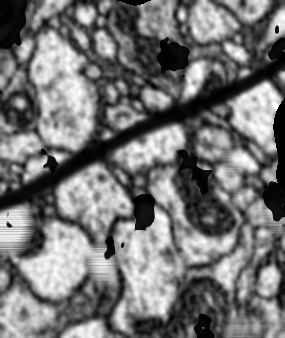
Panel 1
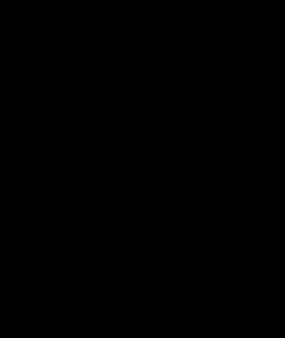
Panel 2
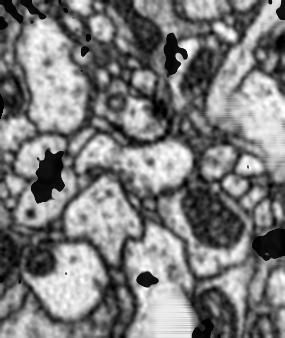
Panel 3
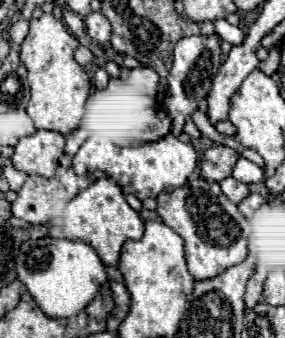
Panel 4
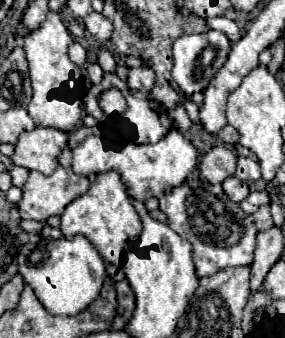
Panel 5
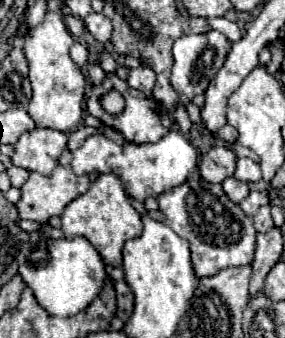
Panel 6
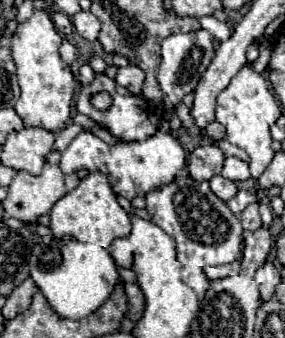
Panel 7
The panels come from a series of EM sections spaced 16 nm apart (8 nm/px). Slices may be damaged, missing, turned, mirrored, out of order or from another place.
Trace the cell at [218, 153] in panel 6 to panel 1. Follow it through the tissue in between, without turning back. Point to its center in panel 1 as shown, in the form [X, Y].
[213, 141]

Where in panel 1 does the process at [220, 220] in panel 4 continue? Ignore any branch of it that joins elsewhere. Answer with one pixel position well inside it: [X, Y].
[205, 220]

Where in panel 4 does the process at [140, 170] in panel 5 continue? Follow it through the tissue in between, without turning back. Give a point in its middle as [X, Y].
[146, 171]

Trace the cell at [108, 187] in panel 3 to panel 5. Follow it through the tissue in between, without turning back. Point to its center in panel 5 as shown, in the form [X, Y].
[106, 216]

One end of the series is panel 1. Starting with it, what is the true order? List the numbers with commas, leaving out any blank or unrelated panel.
1, 4, 3, 7, 6, 5

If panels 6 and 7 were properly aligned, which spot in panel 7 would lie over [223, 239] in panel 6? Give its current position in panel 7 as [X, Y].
[211, 237]

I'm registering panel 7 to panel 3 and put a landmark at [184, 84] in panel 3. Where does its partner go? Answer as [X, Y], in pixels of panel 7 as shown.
[174, 82]

